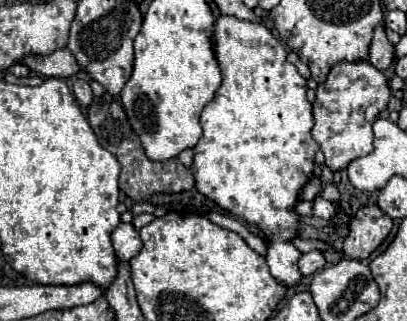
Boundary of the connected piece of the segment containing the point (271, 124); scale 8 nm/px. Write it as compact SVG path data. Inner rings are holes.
M219 16L213 24L211 44L221 68L223 84L201 112L203 136L193 148L195 188L223 210L237 214L267 232L267 264L271 276L287 286L299 286L303 274L297 260L301 252L287 244L295 236L299 216L291 212L301 188L311 178L319 144L313 140L313 114L307 102L307 82L287 62L281 42L259 22Z

